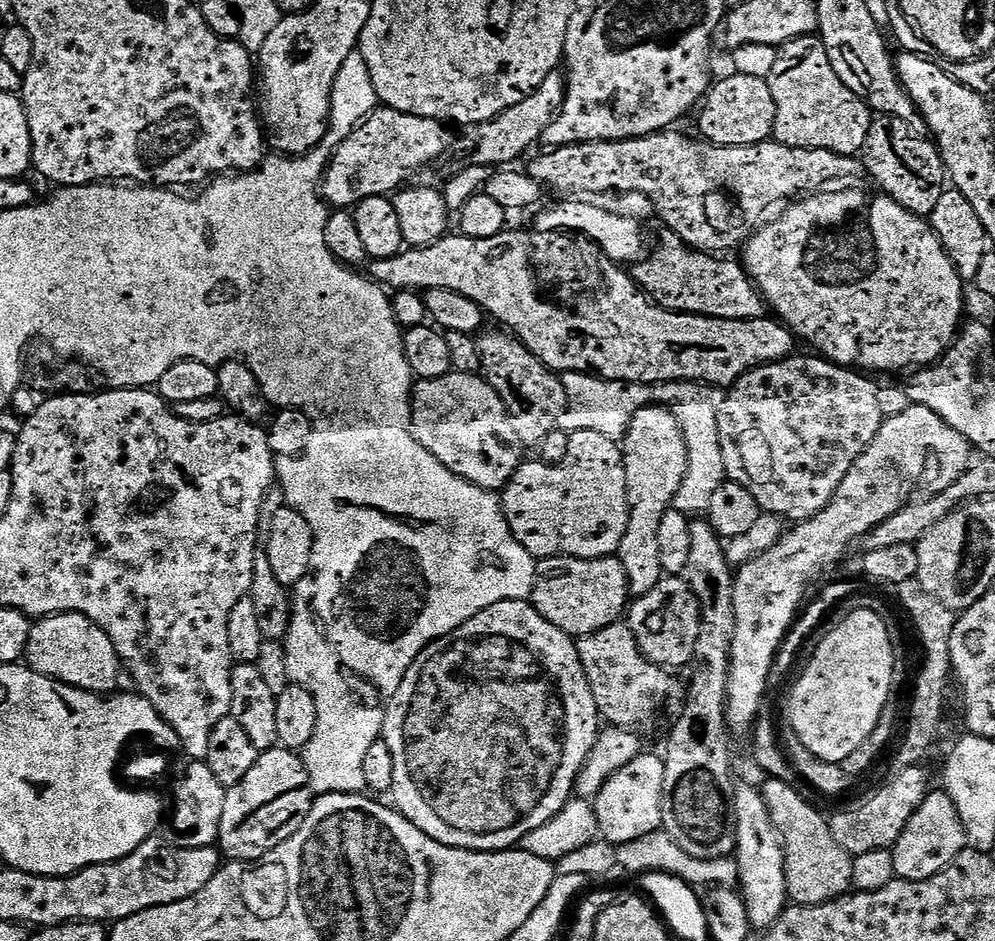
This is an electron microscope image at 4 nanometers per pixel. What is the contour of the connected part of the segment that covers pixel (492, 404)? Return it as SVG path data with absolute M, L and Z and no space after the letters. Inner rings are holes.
M454 370L442 378L419 381L412 389L410 427L417 442L430 450L430 454L434 454L434 458L438 458L442 466L446 466L455 476L461 476L463 480L468 480L480 488L503 489L525 459L525 445L518 438L518 430L514 430L514 422L502 398L496 393L494 386L490 386L480 374L472 375Z

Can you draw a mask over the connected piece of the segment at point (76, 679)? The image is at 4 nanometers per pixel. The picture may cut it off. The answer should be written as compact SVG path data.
M77 612L46 616L33 623L26 664L51 680L61 680L63 684L97 694L115 693L119 689L116 687L120 684L120 672L122 676L120 656L106 630Z

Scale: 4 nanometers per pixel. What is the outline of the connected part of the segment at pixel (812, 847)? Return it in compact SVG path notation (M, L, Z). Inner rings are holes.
M771 778L763 781L762 795L768 803L768 813L772 815L772 821L784 846L784 869L786 870L786 882L788 883L788 894L791 903L796 906L807 906L810 904L829 904L831 900L838 900L842 896L849 895L852 888L852 861L853 856L838 842L834 842L832 825L827 815L823 816L802 793L795 787L795 783L786 780L773 780Z

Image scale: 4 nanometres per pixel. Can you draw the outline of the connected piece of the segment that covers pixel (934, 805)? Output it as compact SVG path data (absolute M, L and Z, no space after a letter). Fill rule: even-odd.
M932 790L922 802L922 806L918 806L918 810L910 818L906 830L902 830L898 842L892 845L890 851L894 858L894 870L899 879L925 880L934 874L938 874L946 866L950 866L950 862L954 862L954 858L958 858L958 854L964 847L966 847L964 824L960 821L960 815L954 806L954 802L948 797L947 791L936 792L936 790Z

